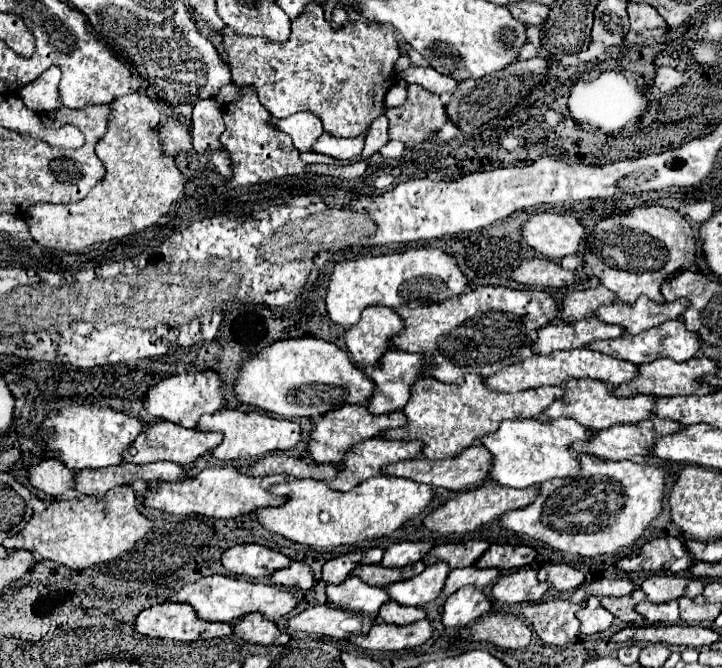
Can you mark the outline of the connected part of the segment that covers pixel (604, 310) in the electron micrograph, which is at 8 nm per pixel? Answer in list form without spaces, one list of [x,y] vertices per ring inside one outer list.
[[[639,296],[637,302],[615,302],[609,306],[601,306],[595,316],[609,324],[623,326],[629,334],[645,332],[647,328],[655,328],[667,320],[681,318],[681,314],[687,308],[687,300],[675,300],[675,302],[663,302],[655,304],[647,296]]]

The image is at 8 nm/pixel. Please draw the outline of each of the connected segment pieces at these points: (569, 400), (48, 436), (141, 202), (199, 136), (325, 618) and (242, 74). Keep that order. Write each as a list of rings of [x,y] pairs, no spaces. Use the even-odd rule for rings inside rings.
[[[571,380],[565,388],[565,396],[551,404],[545,410],[547,418],[573,418],[581,426],[589,430],[605,430],[615,424],[635,424],[643,422],[647,418],[653,418],[653,408],[655,408],[657,398],[655,396],[631,396],[631,398],[619,398],[613,394],[613,390],[603,384],[601,380]]]
[[[71,406],[63,408],[59,414],[49,416],[43,422],[43,432],[49,450],[53,450],[53,458],[63,460],[73,470],[83,468],[105,468],[123,464],[123,452],[131,448],[133,440],[143,432],[145,424],[141,420],[131,418],[113,408],[93,408],[93,406]]]
[[[133,92],[111,102],[111,108],[111,132],[107,130],[103,140],[99,140],[99,144],[95,146],[97,156],[107,168],[107,176],[101,180],[101,184],[97,184],[81,202],[57,206],[35,204],[23,214],[33,240],[43,248],[77,252],[95,242],[141,232],[147,226],[153,226],[163,214],[167,214],[171,204],[183,192],[183,180],[175,158],[163,156],[159,144],[157,130],[161,114],[157,106],[145,94]]]
[[[215,98],[209,100],[199,100],[193,108],[193,148],[199,154],[205,154],[207,148],[219,150],[221,142],[219,136],[223,132],[223,114],[221,114],[221,104]]]
[[[313,606],[289,618],[289,628],[299,630],[299,632],[309,632],[309,634],[323,634],[331,638],[347,638],[349,634],[341,628],[341,622],[351,616],[353,614],[339,608]]]
[[[315,2],[307,6],[307,12],[303,12],[299,20],[291,22],[291,38],[287,42],[271,42],[267,38],[241,36],[231,28],[223,30],[223,42],[225,52],[229,56],[227,64],[231,70],[233,84],[255,86],[259,92],[259,102],[275,118],[289,118],[299,110],[311,110],[321,118],[323,128],[327,132],[343,138],[359,136],[383,112],[385,94],[395,84],[393,64],[401,54],[397,32],[391,26],[353,20],[341,28],[333,28],[331,24],[327,24],[323,8]]]

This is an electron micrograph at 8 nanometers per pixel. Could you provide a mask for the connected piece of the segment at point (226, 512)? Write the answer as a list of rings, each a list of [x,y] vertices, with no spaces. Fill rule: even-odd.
[[[221,466],[221,468],[205,468],[199,476],[187,478],[181,482],[151,482],[157,490],[145,494],[145,504],[149,508],[165,510],[173,516],[185,514],[203,514],[209,518],[237,518],[251,514],[263,506],[279,506],[287,502],[285,496],[275,496],[269,492],[271,486],[279,484],[285,476],[247,476],[239,472],[235,466]]]

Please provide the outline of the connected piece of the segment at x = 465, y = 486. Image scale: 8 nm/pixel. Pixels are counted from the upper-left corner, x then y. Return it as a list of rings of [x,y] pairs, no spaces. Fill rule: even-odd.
[[[471,446],[463,450],[459,456],[451,460],[427,460],[427,458],[413,458],[413,460],[403,460],[397,464],[389,464],[383,468],[385,474],[389,476],[407,476],[411,480],[431,484],[435,488],[447,488],[447,490],[471,490],[481,486],[491,472],[491,454],[483,450],[481,446]]]

